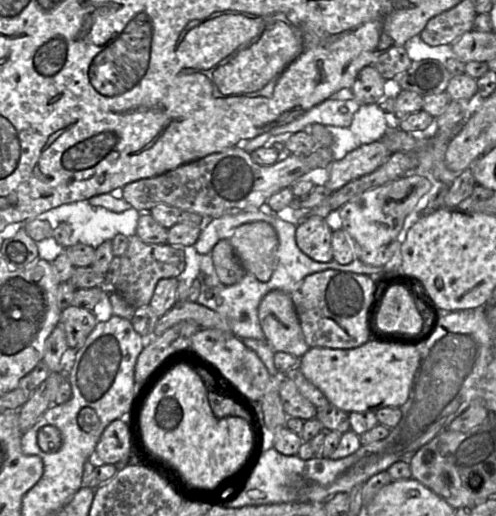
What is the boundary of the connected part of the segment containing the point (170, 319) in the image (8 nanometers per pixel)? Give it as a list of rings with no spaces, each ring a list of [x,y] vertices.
[[[184,301],[177,302],[166,314],[161,316],[154,328],[153,337],[162,335],[166,330],[181,321],[193,320],[200,328],[219,329],[232,332],[227,318],[199,303]]]

